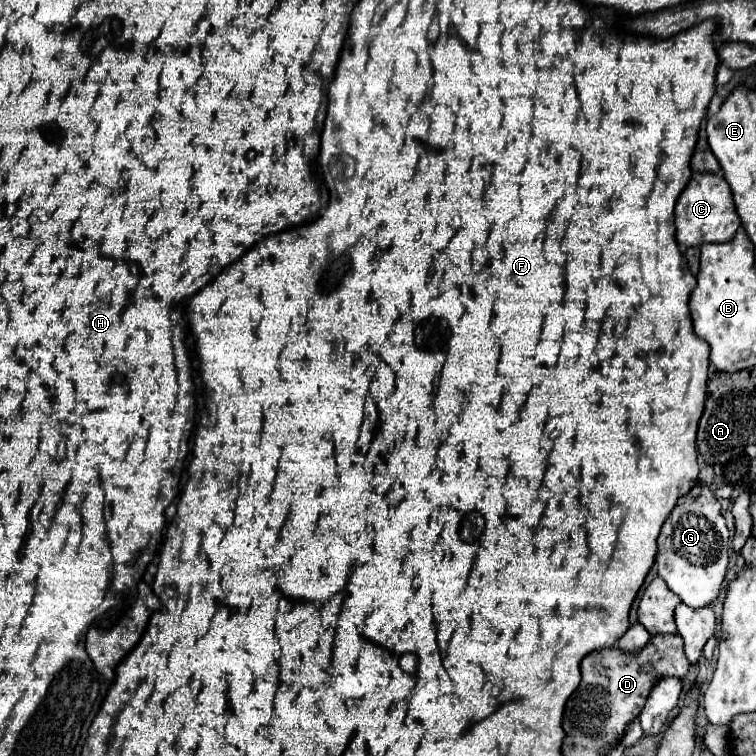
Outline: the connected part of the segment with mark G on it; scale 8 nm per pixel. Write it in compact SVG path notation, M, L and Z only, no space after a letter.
M699 483L687 495L679 497L675 509L661 527L657 545L657 573L667 587L689 607L711 605L721 591L727 571L729 531L721 515L721 505L707 485Z

